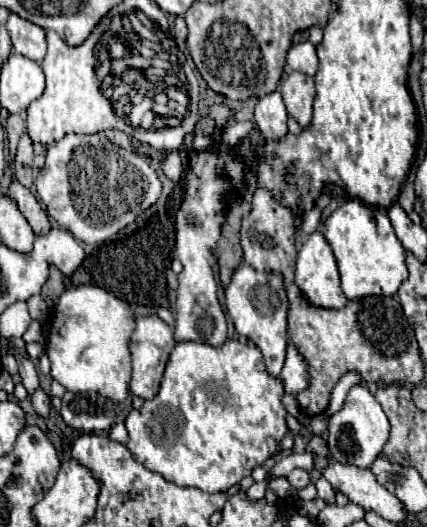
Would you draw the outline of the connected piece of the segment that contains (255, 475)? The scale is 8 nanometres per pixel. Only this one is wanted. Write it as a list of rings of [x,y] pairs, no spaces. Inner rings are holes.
[[[279,454],[270,457],[263,465],[256,467],[251,476],[255,482],[260,482],[266,477],[268,470],[279,461]]]

